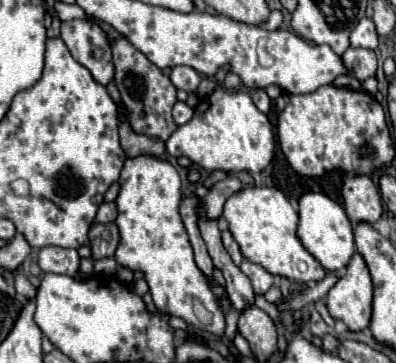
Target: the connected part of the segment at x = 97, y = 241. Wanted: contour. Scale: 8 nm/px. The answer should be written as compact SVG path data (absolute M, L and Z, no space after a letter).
M97 223L89 231L89 241L91 241L93 259L113 257L119 245L119 229L115 223L105 223L105 225Z

